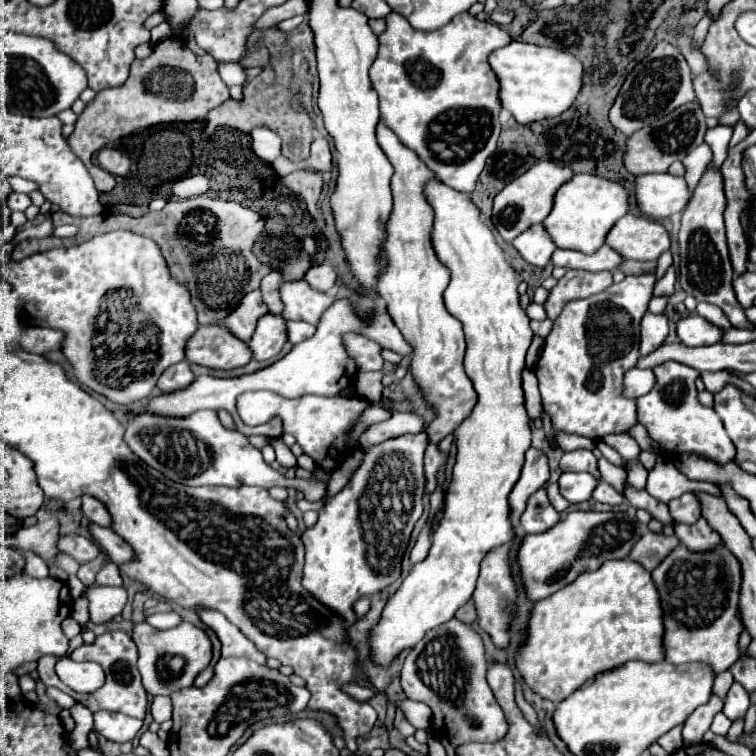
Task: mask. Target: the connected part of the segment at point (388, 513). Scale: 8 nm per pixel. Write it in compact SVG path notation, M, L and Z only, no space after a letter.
M420 432L388 440L366 450L364 462L352 476L352 482L328 500L328 504L320 510L318 522L302 534L302 542L306 548L302 586L316 600L334 610L344 620L344 626L352 626L358 620L358 616L354 614L356 600L382 592L402 574L402 556L408 548L414 524L422 516L422 496L426 484L422 472L422 456L428 444L428 434Z

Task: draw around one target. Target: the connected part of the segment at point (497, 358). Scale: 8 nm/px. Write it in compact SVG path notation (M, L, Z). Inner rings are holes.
M436 180L428 182L426 198L436 214L432 232L434 250L452 274L444 292L444 304L464 326L464 368L474 382L478 402L454 432L458 456L446 492L444 518L432 536L430 554L426 560L414 564L368 636L370 658L382 668L388 668L402 650L414 648L430 628L454 618L456 610L472 598L482 558L488 550L512 540L508 494L520 478L524 452L530 448L530 418L524 408L522 370L534 334L528 326L528 316L520 308L520 280L504 260L490 228L482 224L480 210L470 198L456 194L456 190Z

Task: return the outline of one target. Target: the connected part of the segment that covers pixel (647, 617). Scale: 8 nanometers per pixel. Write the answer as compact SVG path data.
M626 558L604 562L600 570L580 574L572 586L566 586L564 590L558 590L556 594L536 602L528 624L528 640L518 652L516 666L536 694L552 702L562 702L586 680L630 660L664 660L664 622L660 594L650 572L642 564Z

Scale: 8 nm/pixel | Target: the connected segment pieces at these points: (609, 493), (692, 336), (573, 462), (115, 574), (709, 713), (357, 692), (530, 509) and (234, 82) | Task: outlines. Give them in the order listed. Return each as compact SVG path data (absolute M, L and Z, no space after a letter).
M600 482L598 488L594 490L594 500L596 502L606 502L610 506L620 506L624 502L624 496L614 486L610 486L606 482Z
M690 314L690 316L682 318L676 324L676 332L678 332L678 336L684 344L686 342L712 342L712 344L718 344L724 336L722 328L718 328L716 324L704 320L698 314Z
M590 450L566 452L560 460L560 470L562 472L590 472L596 478L600 478L600 472L596 466L596 456Z
M108 561L101 570L96 576L96 584L101 586L121 586L123 584L118 566L112 561Z
M712 696L708 704L700 706L700 710L694 710L688 720L682 726L682 736L684 736L684 744L698 744L702 742L704 732L710 728L712 718L722 710L722 702L718 696Z
M345 684L342 690L360 702L368 701L375 694L371 689L363 688L356 684Z
M540 488L536 494L532 494L532 498L528 500L526 512L522 514L522 522L520 522L522 532L526 534L546 532L558 522L560 522L560 512L552 508L546 496L546 488Z
M218 64L218 70L228 86L242 86L246 82L246 70L240 64Z

